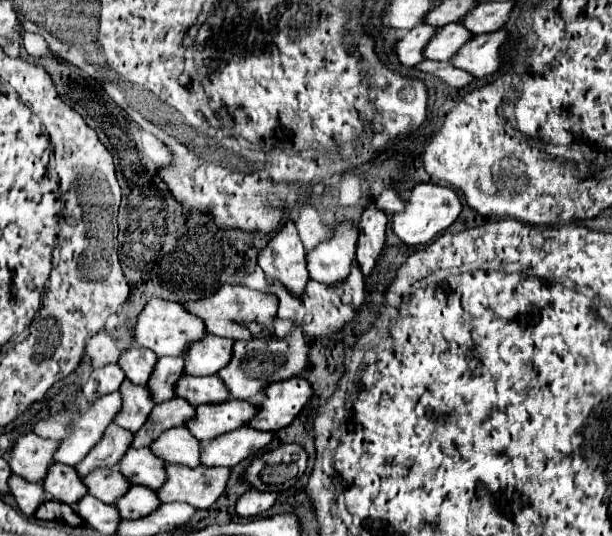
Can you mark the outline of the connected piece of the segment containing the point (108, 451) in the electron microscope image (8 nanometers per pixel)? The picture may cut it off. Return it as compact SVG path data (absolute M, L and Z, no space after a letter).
M111 425L107 427L103 439L93 447L93 451L77 465L79 467L79 475L89 475L91 471L99 469L99 467L115 467L123 455L127 453L127 449L131 447L133 441L133 433L119 427L119 425Z

